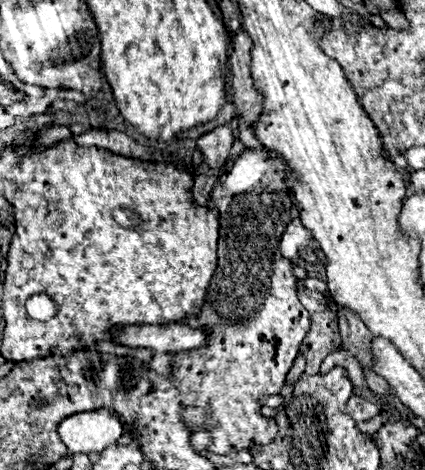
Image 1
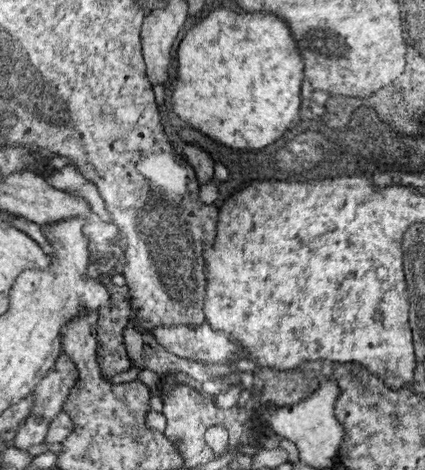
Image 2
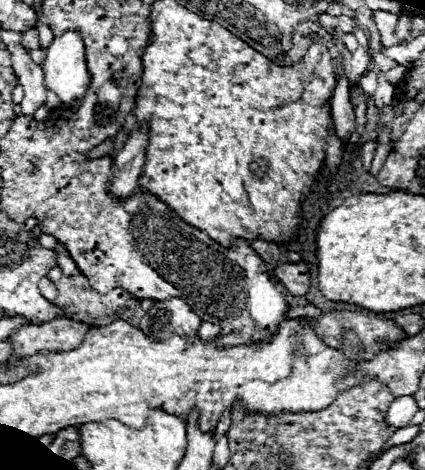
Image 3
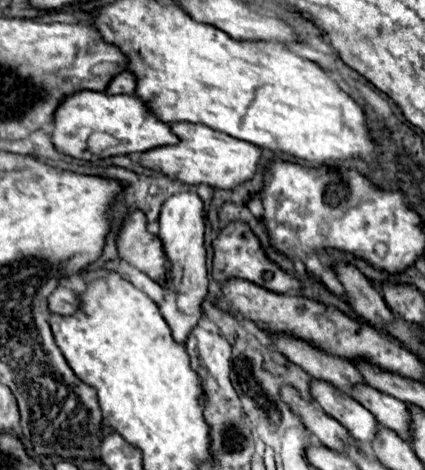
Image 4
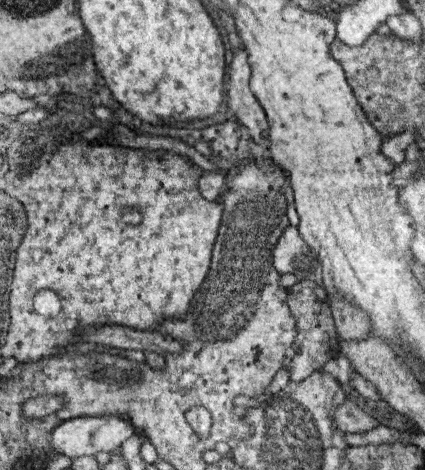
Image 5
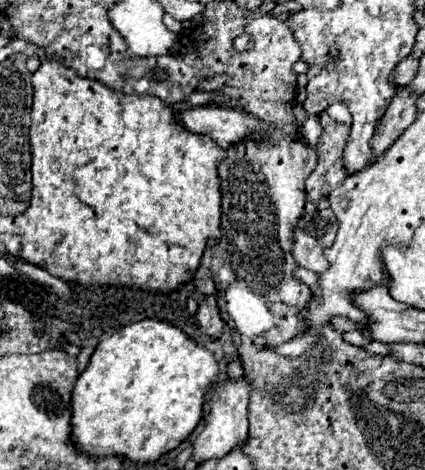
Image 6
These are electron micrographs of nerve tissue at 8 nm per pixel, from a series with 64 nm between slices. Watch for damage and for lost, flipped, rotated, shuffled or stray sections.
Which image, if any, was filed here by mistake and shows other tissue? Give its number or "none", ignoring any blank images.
4

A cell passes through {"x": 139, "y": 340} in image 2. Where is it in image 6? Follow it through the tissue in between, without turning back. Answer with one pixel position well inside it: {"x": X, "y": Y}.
{"x": 312, "y": 130}

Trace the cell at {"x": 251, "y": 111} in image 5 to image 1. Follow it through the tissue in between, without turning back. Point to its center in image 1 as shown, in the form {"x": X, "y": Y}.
{"x": 242, "y": 93}

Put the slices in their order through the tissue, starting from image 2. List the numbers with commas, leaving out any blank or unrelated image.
2, 6, 3, 1, 5

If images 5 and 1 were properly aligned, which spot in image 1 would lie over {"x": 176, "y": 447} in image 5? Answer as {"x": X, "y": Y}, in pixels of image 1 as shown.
{"x": 163, "y": 448}

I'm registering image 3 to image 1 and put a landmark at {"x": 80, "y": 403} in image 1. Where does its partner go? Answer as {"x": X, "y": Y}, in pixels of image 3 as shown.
{"x": 95, "y": 58}

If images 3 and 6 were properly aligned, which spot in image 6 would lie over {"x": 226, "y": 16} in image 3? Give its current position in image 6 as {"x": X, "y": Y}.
{"x": 15, "y": 136}

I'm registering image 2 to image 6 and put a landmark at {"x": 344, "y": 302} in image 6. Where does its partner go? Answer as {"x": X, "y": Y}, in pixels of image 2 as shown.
{"x": 69, "y": 196}

